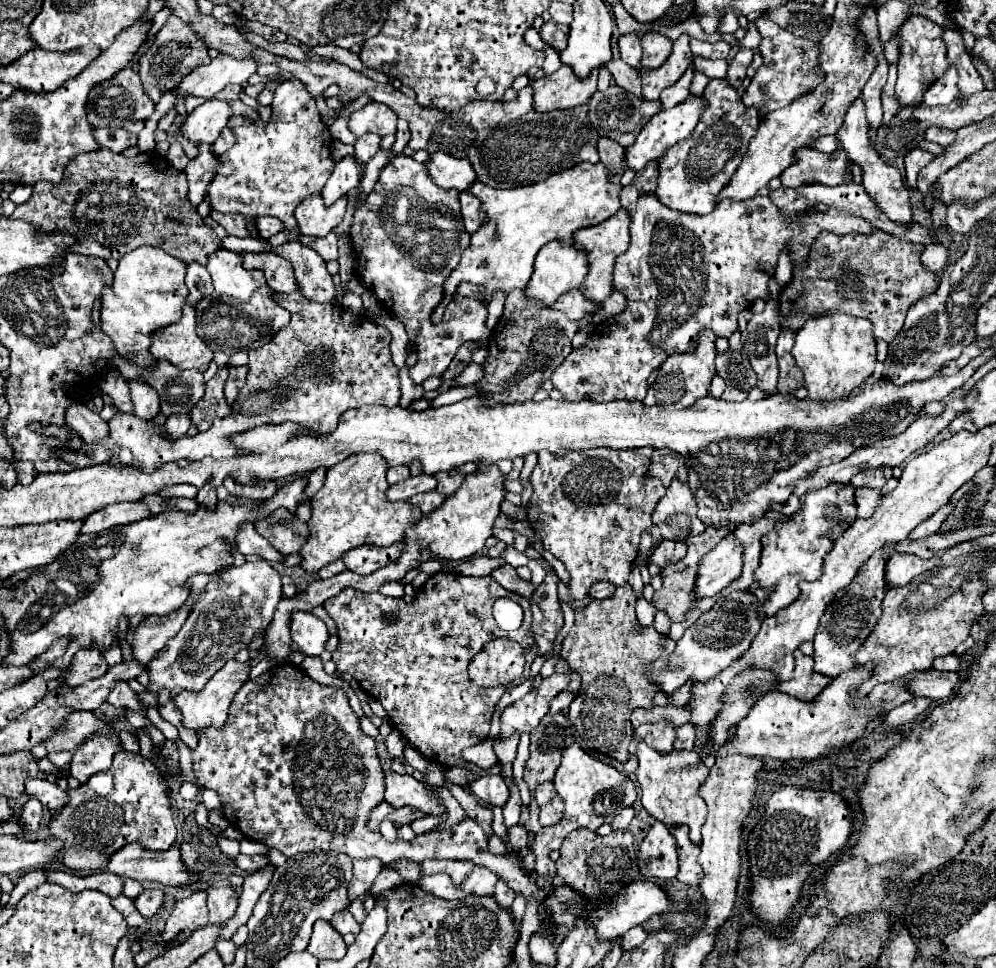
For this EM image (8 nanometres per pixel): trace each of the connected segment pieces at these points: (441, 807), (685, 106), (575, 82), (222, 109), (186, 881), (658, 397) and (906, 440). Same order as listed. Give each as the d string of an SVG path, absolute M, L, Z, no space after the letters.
M393 771L385 773L385 801L393 807L409 805L433 817L447 813L445 801L431 785L417 781L413 775L399 775Z
M689 95L689 97L685 99L685 103L679 103L679 105L673 107L673 109L663 109L663 111L659 111L657 115L653 115L653 117L649 119L649 123L645 123L645 127L641 129L639 137L635 139L635 143L625 149L627 165L629 165L631 169L639 171L639 169L645 167L645 163L649 163L649 161L659 159L661 155L665 155L665 151L667 151L669 147L673 147L673 143L687 139L687 137L693 133L695 125L699 123L705 107L707 107L707 103L705 103L705 97L703 97L703 95Z
M561 65L553 75L541 77L533 81L535 89L535 109L537 111L555 111L555 109L571 109L583 105L591 99L593 91L597 91L597 71L589 75L589 79L577 79L569 65Z
M207 99L183 123L183 135L193 143L215 143L221 129L233 117L231 105L221 99Z
M129 843L111 857L105 871L111 871L119 877L153 881L161 885L193 885L199 881L199 877L189 873L181 863L179 847L159 853L143 849L139 843Z
M701 331L697 349L693 353L675 353L665 359L665 363L659 367L659 375L653 385L649 385L647 397L643 399L645 405L657 405L657 403L677 403L677 405L691 405L699 397L707 397L711 389L711 379L715 377L715 335L713 331Z
M967 395L959 397L959 399L949 399L945 401L945 411L937 417L931 417L931 415L925 415L925 417L919 417L915 419L901 435L897 437L889 437L889 439L881 439L873 445L865 445L865 447L859 447L855 449L847 459L839 461L839 463L833 463L833 465L827 465L827 467L819 467L817 471L813 471L813 475L807 479L807 481L801 481L795 485L795 495L803 495L807 489L817 489L817 487L825 487L827 483L831 481L839 481L839 483L849 483L851 477L855 473L859 473L861 469L867 469L867 467L879 467L879 465L889 465L889 467L895 467L895 465L901 465L903 461L907 461L909 457L921 453L925 449L925 445L939 433L943 431L959 413L965 411L965 399Z

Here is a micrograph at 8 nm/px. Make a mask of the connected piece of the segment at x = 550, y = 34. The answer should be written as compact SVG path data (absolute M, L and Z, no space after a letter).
M547 21L541 27L541 37L545 43L549 43L551 47L557 49L565 49L567 47L567 39L569 39L569 27L559 25L555 21Z

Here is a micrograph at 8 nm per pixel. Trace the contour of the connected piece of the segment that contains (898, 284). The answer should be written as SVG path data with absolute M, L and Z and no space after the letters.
M879 229L869 235L819 233L807 259L793 267L793 277L779 295L781 331L795 333L819 309L835 309L867 317L875 325L875 337L891 343L903 327L907 309L939 287L935 273L925 271L919 263L923 249L923 245L901 241Z

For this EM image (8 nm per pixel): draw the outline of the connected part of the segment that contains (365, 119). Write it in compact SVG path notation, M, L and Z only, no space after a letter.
M369 101L363 109L355 111L349 117L349 129L353 135L363 135L363 133L377 133L377 135L391 135L395 133L397 127L397 115L389 111L389 107Z

